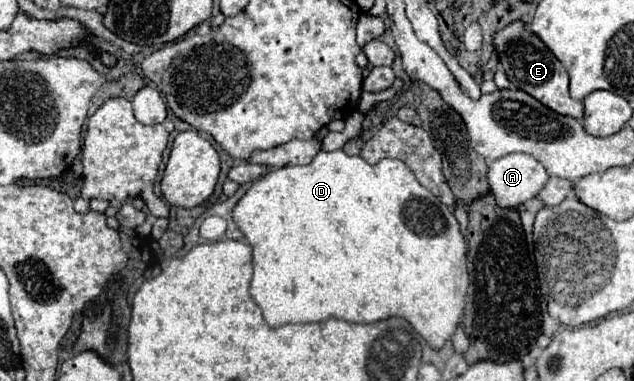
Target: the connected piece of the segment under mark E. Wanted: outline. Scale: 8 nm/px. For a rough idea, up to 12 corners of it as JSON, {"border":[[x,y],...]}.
{"border":[[523,23],[495,35],[509,81],[583,119],[565,67]]}

